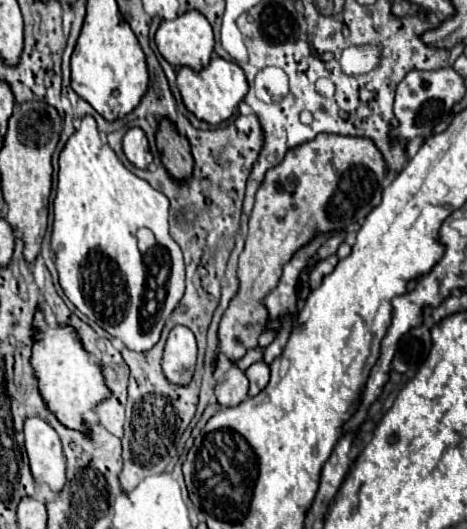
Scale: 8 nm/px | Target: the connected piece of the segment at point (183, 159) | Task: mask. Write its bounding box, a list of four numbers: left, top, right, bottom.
[156,120,194,182]

